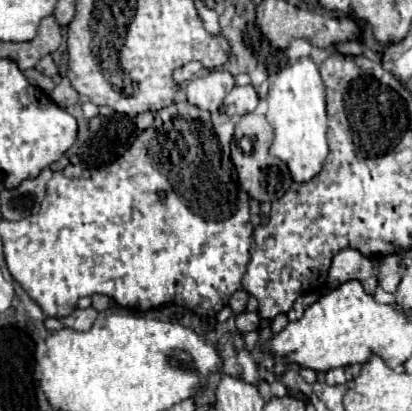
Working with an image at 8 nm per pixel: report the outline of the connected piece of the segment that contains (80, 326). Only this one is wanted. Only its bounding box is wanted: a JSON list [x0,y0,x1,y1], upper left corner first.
[60,308,98,332]

